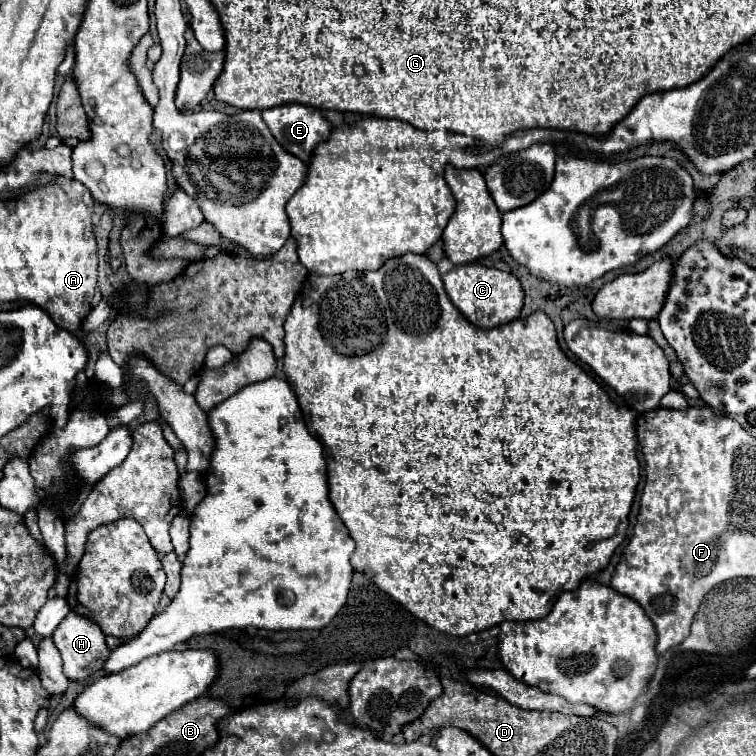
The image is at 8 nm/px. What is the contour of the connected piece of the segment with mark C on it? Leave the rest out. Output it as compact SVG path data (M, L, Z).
M468 263L468 265L458 265L452 271L444 273L442 281L452 303L476 327L490 329L490 327L510 323L512 319L520 317L524 291L522 291L520 281L512 273L504 273L500 269L486 267L480 263Z

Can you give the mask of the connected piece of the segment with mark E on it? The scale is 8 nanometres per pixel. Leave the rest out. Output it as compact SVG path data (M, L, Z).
M280 105L262 111L262 119L276 141L292 155L308 163L312 149L328 139L332 125L318 109L304 105Z

